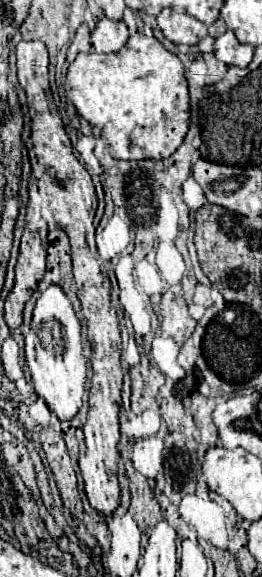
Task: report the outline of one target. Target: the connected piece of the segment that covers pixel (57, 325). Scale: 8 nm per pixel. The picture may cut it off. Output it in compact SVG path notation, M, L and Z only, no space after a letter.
M50 286L36 302L32 326L26 336L26 364L32 374L32 386L38 398L42 398L50 412L60 420L72 420L82 408L82 394L86 388L86 358L82 354L80 320L68 296L60 286Z

